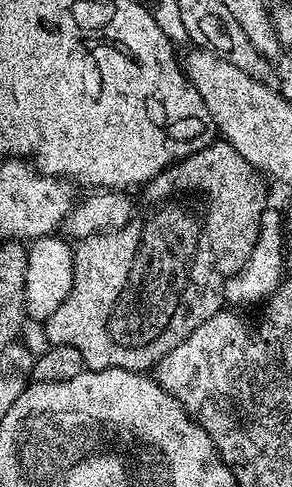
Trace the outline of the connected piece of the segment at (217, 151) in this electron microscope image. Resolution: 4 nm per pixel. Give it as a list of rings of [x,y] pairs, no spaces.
[[[218,142],[212,147],[200,146],[198,151],[180,158],[176,167],[168,166],[158,172],[158,182],[163,182],[169,194],[184,191],[187,195],[203,195],[192,211],[167,203],[153,208],[147,216],[136,214],[121,229],[80,239],[74,244],[71,295],[53,317],[45,320],[46,342],[50,346],[77,349],[88,371],[125,369],[147,373],[150,367],[151,370],[158,368],[159,362],[198,327],[205,325],[209,317],[224,310],[227,282],[249,261],[257,245],[261,217],[269,203],[264,176],[251,167],[233,145]]]

